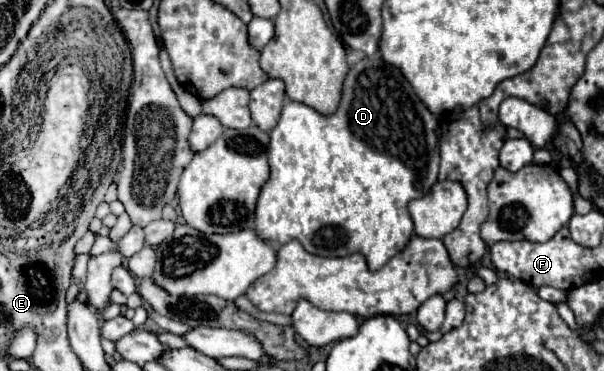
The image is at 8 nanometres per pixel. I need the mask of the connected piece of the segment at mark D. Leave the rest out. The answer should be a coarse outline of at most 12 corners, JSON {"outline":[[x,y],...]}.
{"outline":[[377,54],[285,102],[257,234],[371,270],[437,182],[437,116]]}

